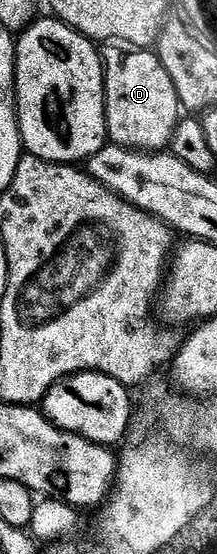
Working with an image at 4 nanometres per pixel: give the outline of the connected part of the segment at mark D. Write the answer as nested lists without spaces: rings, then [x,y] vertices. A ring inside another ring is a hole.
[[[112,46],[107,53],[103,53],[104,62],[104,109],[106,110],[106,122],[108,123],[108,138],[111,143],[118,145],[119,148],[134,148],[141,152],[158,152],[167,149],[172,143],[172,135],[176,127],[180,125],[182,119],[182,105],[178,98],[178,90],[174,90],[174,82],[170,82],[170,74],[166,74],[166,66],[162,66],[160,57],[152,50],[124,50],[119,52],[119,47]]]

